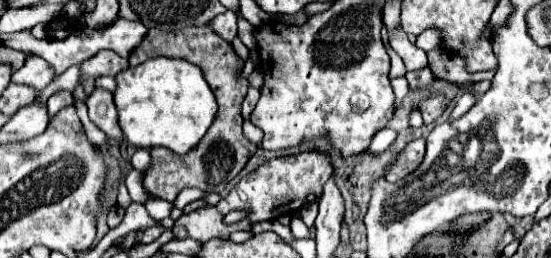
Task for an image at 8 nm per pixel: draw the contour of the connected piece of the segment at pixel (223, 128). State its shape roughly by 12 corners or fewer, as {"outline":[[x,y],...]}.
{"outline":[[207,25],[149,29],[129,55],[201,67],[219,103],[203,155],[203,191],[223,191],[257,145],[241,133],[247,81],[231,43]]}

